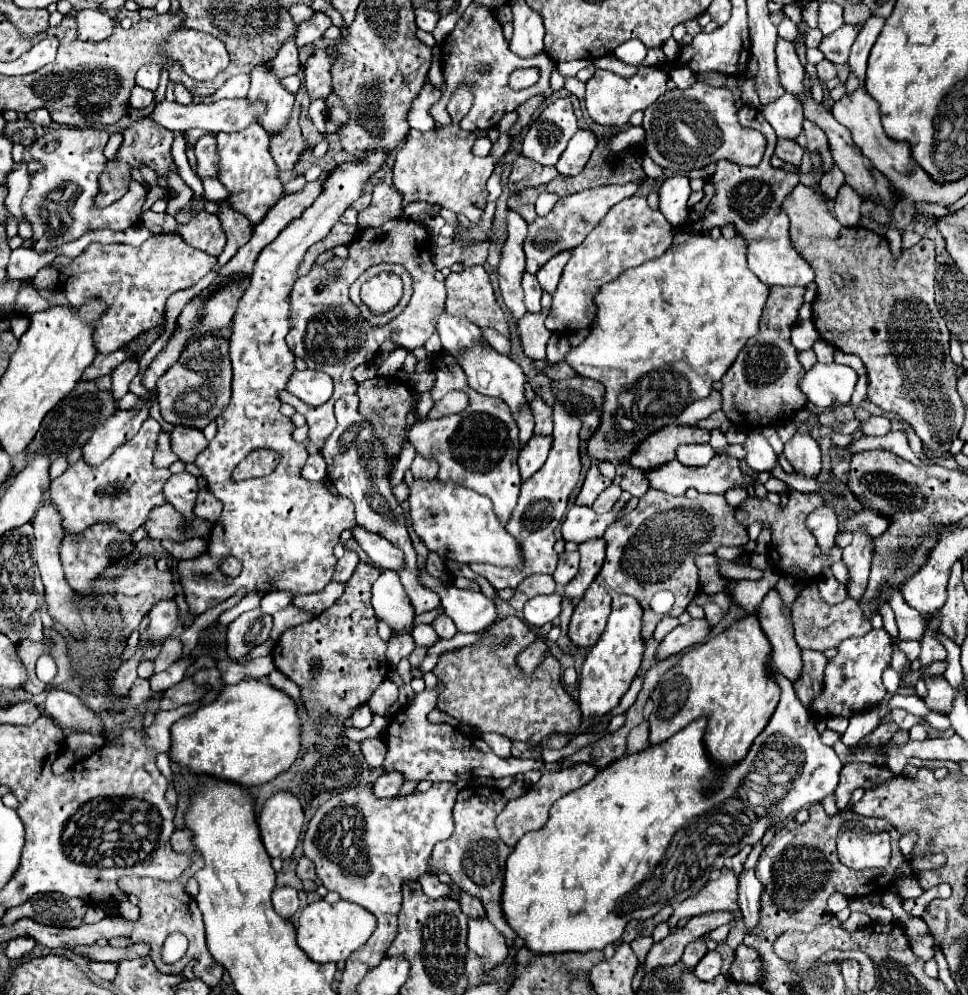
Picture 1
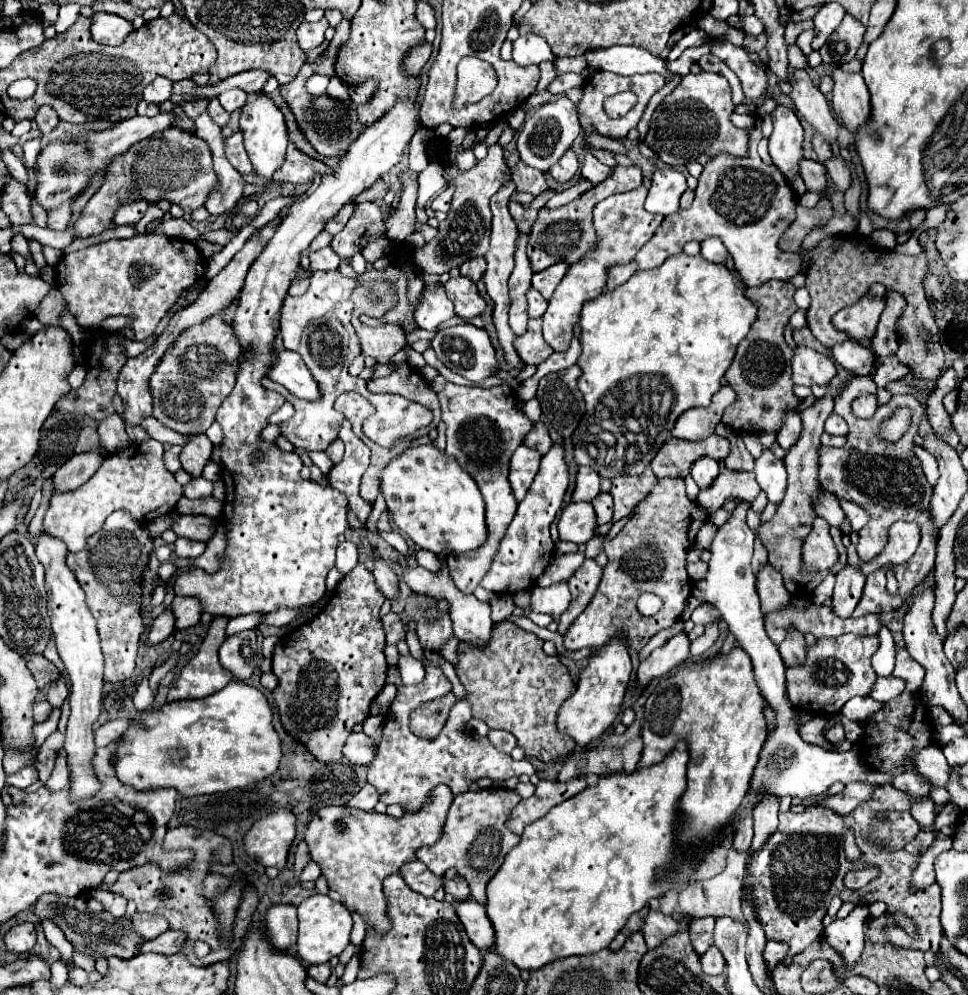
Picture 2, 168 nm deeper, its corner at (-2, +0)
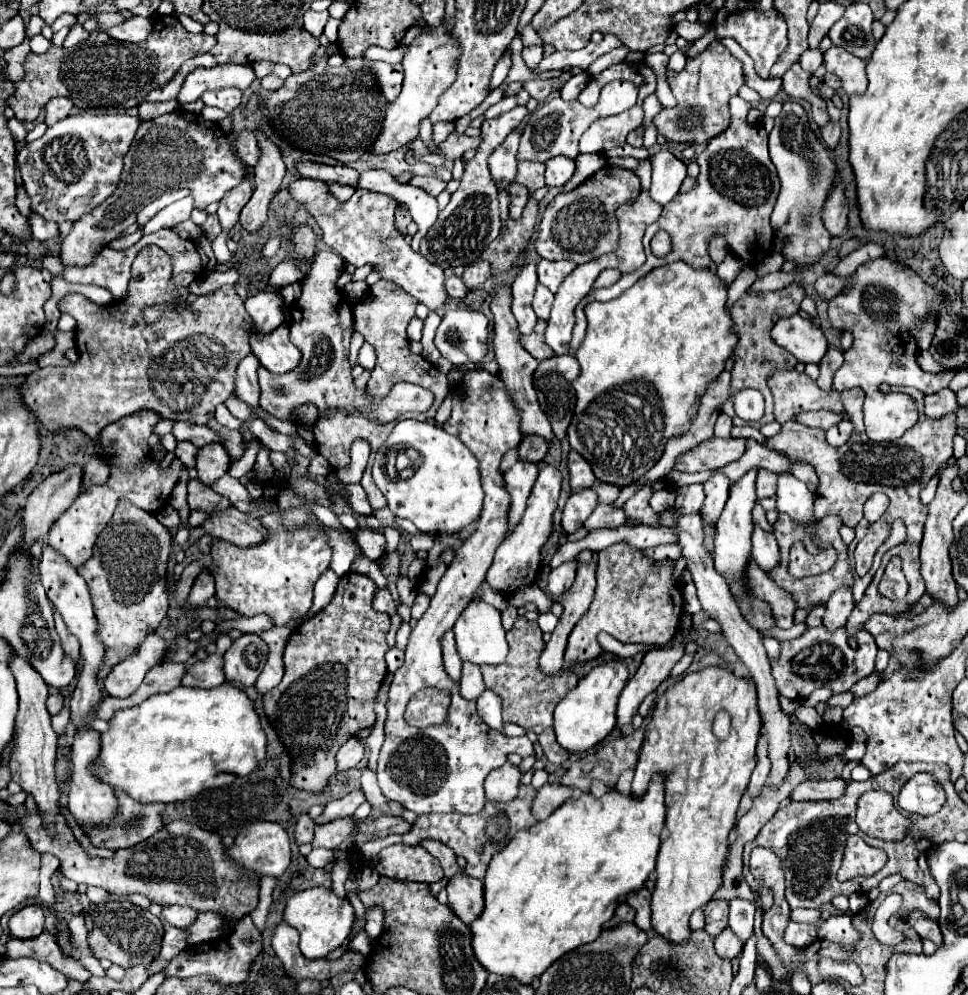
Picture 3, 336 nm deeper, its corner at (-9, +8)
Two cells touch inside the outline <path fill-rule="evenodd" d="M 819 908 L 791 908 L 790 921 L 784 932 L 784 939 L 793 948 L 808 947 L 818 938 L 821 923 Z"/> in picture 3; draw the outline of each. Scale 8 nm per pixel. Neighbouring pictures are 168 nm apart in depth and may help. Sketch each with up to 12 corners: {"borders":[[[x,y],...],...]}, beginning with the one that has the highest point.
{"borders":[[[791,908],[790,921],[819,925],[819,908]],[[789,921],[784,939],[793,948],[808,947],[818,938],[818,925]]]}

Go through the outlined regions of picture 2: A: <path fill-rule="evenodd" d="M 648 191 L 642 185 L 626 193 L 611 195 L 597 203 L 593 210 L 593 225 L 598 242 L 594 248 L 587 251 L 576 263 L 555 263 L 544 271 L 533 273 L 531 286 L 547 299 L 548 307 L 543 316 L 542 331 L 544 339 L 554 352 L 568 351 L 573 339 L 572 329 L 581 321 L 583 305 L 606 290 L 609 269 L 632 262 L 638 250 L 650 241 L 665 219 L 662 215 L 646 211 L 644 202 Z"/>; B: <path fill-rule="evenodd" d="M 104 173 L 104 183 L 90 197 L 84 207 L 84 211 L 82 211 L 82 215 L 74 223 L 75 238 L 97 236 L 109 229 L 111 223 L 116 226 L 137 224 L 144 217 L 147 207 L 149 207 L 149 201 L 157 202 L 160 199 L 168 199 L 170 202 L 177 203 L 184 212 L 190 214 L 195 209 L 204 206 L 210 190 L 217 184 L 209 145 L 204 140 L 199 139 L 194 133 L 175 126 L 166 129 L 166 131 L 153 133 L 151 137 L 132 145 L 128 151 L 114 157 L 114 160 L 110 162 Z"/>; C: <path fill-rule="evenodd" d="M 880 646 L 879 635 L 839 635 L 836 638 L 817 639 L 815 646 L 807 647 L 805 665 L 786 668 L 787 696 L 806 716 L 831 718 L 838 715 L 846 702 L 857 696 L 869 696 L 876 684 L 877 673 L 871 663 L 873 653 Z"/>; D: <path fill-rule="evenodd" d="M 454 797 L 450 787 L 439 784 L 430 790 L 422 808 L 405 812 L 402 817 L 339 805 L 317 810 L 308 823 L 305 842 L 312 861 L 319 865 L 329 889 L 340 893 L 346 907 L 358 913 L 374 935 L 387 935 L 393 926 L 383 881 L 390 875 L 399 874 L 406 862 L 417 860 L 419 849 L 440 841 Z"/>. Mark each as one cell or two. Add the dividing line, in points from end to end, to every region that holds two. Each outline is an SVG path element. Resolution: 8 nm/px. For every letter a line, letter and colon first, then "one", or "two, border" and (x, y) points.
A: two, border (569, 264), (555, 286), (551, 297), (547, 300)
B: two, border (147, 202), (144, 199), (125, 202), (113, 214), (113, 222)
C: one
D: one

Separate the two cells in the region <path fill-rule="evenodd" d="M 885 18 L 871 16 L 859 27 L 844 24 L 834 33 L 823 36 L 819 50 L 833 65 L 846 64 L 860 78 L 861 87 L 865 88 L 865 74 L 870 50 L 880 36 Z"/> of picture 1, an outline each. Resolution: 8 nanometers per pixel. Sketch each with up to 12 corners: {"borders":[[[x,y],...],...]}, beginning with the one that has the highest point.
{"borders":[[[869,17],[860,27],[847,65],[865,88],[870,50],[885,18]],[[844,24],[823,36],[819,50],[833,65],[846,64],[859,26]]]}

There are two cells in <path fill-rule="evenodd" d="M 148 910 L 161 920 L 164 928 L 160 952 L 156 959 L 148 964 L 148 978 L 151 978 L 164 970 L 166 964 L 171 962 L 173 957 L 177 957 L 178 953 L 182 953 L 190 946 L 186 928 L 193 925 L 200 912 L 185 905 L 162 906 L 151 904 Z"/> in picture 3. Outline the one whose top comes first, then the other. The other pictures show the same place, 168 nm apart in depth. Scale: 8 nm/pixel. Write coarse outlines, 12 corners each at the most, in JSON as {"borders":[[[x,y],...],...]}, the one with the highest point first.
{"borders":[[[162,905],[148,910],[164,928],[160,952],[148,964],[148,978],[164,970],[190,946],[186,928],[164,920]],[[185,905],[163,906],[168,924],[189,928],[200,912]]]}

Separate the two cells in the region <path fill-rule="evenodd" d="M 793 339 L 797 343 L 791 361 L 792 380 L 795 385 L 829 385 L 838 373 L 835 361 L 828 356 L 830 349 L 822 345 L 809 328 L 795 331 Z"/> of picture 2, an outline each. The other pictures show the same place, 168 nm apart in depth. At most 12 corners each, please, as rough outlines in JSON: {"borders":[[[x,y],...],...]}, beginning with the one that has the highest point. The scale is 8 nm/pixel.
{"borders":[[[809,328],[795,331],[797,345],[811,347],[817,353],[828,356],[830,349],[822,345]],[[797,345],[791,361],[795,385],[825,386],[838,373],[835,361]]]}

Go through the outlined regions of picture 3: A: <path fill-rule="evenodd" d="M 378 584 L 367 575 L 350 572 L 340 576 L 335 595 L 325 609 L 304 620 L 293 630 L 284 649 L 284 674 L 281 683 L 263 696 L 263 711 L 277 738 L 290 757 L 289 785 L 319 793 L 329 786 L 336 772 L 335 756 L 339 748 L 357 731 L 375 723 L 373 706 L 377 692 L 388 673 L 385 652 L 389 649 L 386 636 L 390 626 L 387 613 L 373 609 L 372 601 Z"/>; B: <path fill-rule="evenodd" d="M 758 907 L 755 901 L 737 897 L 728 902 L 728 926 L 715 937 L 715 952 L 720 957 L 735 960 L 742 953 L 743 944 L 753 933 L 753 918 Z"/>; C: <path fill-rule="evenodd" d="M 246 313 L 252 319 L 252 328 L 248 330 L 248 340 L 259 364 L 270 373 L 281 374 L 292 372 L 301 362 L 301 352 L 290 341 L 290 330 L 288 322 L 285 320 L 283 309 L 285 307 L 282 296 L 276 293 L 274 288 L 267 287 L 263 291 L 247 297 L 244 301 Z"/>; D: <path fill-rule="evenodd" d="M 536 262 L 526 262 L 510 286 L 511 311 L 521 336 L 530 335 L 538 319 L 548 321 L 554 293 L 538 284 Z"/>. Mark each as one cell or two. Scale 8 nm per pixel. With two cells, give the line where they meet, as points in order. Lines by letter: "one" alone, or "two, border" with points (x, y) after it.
A: one
B: two, border (728, 925), (735, 935), (742, 944)
C: two, border (286, 320), (271, 332), (263, 335), (258, 335), (252, 327)
D: two, border (537, 283), (531, 307), (538, 318)

